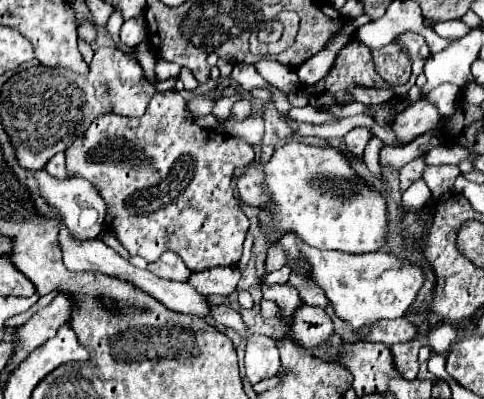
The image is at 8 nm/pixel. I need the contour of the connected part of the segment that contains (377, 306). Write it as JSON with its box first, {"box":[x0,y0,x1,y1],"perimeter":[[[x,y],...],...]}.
{"box":[297,241,425,333],"perimeter":[[[299,241],[297,247],[307,255],[307,259],[311,259],[311,279],[325,291],[335,317],[345,321],[353,333],[363,327],[373,327],[381,319],[403,317],[425,281],[419,265],[387,251],[347,255],[343,251],[315,251]]]}

